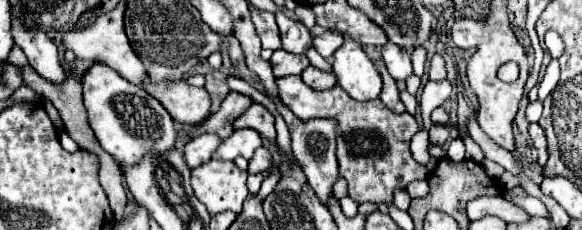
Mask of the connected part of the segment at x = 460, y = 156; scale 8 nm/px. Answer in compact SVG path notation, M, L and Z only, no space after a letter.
M457 137L457 139L453 139L453 141L449 143L449 147L447 147L447 157L449 157L451 161L463 161L463 159L465 159L465 145L463 145L461 137Z

